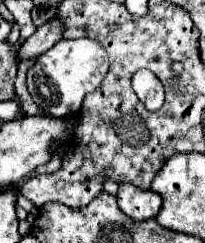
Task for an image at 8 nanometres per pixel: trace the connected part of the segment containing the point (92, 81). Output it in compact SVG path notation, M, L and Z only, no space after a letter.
M89 38L79 40L59 40L53 48L43 52L35 66L27 72L27 88L33 102L51 116L71 116L77 114L85 94L97 90L109 70L107 52L99 42Z

